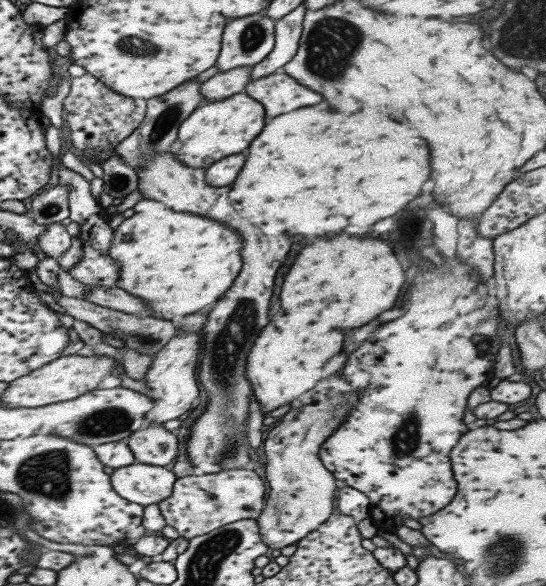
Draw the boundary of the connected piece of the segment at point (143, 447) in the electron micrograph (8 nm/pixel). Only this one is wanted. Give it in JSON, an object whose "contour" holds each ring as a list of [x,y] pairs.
{"contour":[[[164,427],[141,428],[125,442],[138,463],[166,467],[178,455],[178,437]]]}

